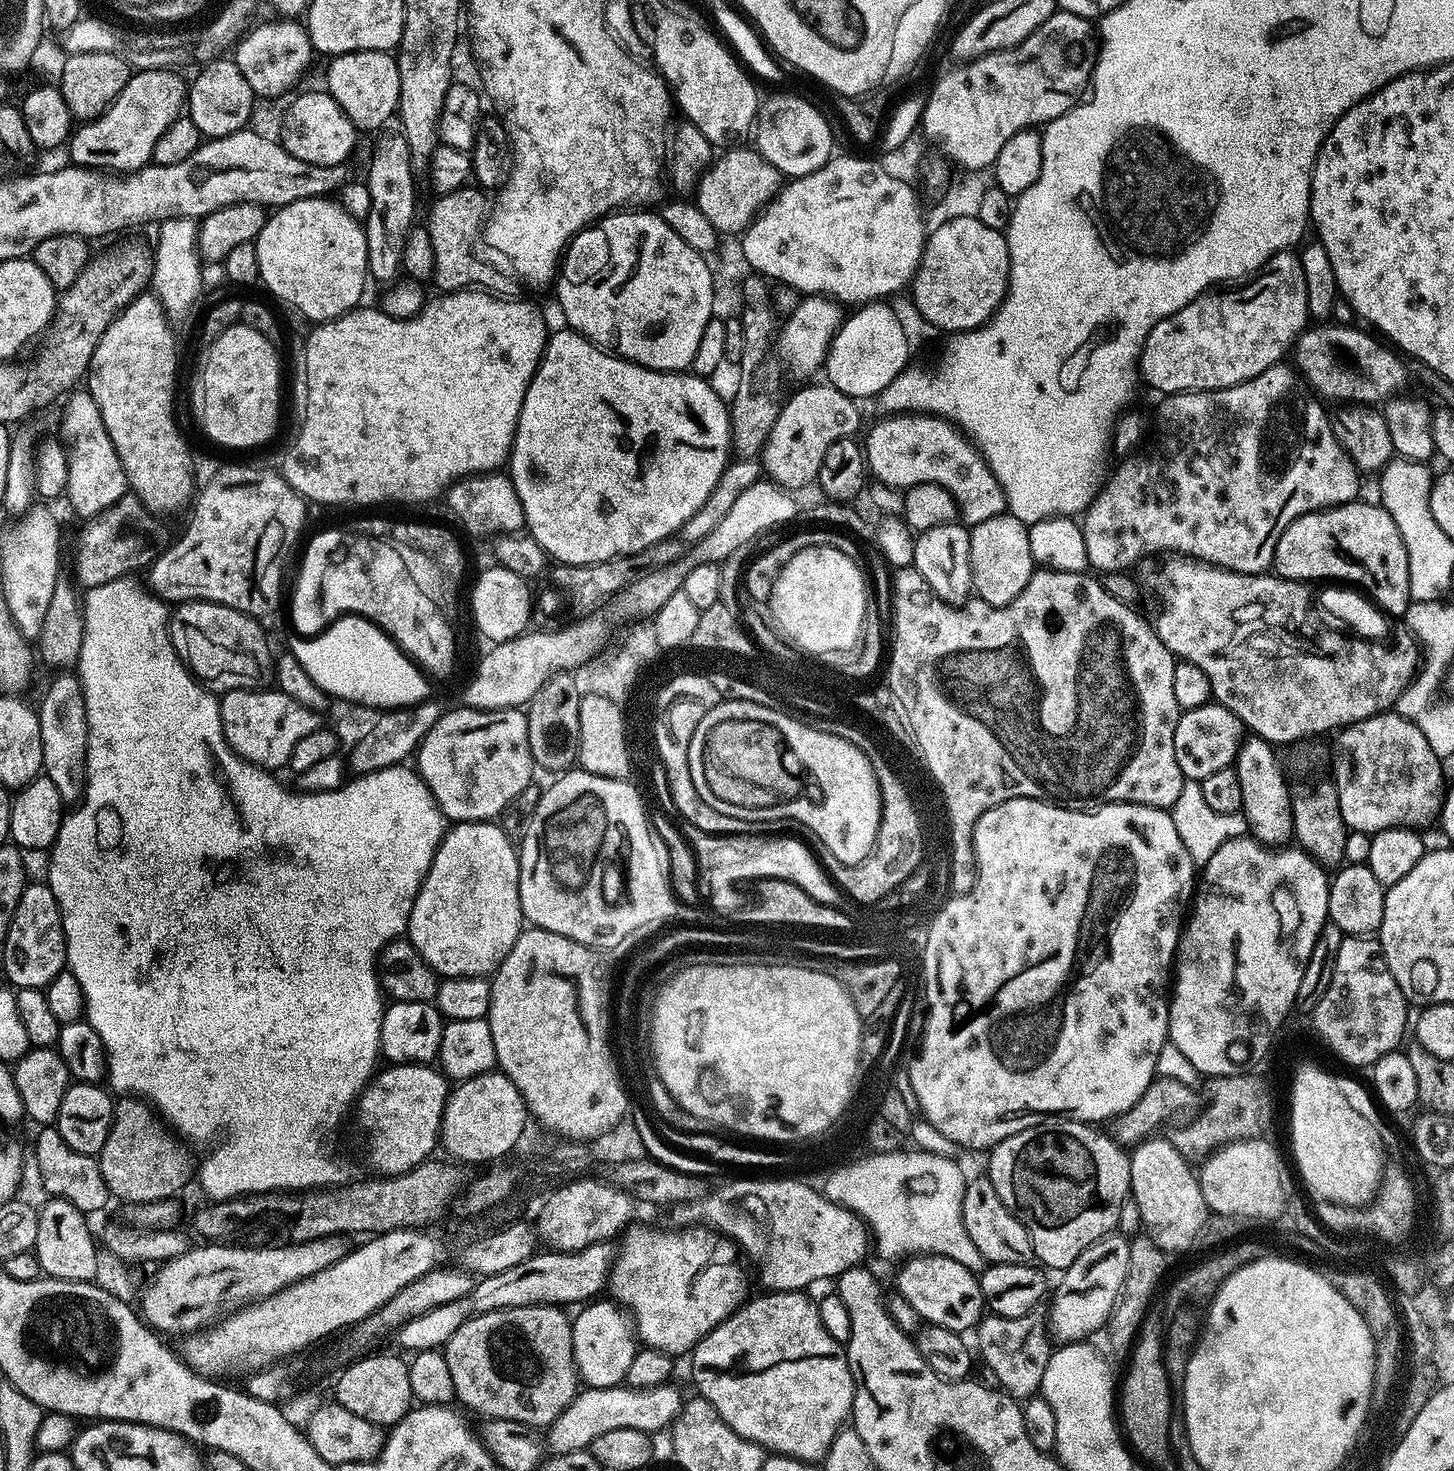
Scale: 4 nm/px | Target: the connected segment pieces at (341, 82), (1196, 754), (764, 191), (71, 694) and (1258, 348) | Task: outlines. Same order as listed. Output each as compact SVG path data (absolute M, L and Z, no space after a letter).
M391 51L386 52L343 52L340 56L331 57L328 63L328 84L326 90L342 106L346 118L361 133L372 132L380 128L388 119L395 117L400 102L400 79L398 78L398 65L395 55Z
M1209 702L1181 715L1174 730L1174 758L1178 758L1185 780L1205 780L1210 774L1218 774L1218 770L1233 767L1245 740L1244 723L1229 708Z
M736 146L725 151L724 156L715 161L708 173L700 180L696 189L694 203L710 218L710 226L716 228L717 233L743 233L748 225L768 207L770 201L777 196L782 187L780 171L770 162L766 162L759 152L751 147Z
M64 674L48 688L44 701L38 704L40 737L44 755L43 775L54 782L54 787L65 802L72 806L83 797L88 763L88 723L84 710L84 694L80 691L79 679Z
M1292 250L1275 252L1243 282L1203 292L1182 306L1182 310L1158 322L1158 326L1150 330L1144 349L1140 351L1140 375L1145 385L1157 388L1160 394L1211 392L1213 388L1229 388L1262 374L1272 364L1281 363L1287 357L1284 355L1287 352L1289 355L1290 349L1300 339L1300 333L1305 331L1309 320L1306 280L1300 256Z

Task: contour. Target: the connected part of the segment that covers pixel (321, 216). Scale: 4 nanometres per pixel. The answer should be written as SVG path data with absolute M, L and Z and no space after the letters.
M312 196L309 200L299 200L293 204L277 207L276 212L267 217L260 233L254 241L258 250L260 280L280 300L285 300L292 308L297 308L311 322L335 320L336 317L353 311L361 303L364 279L369 279L368 239L364 224L348 213L341 203L331 204L328 198Z

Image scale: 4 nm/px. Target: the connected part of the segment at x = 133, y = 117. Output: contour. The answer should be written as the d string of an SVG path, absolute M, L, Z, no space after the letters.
M166 68L133 71L116 101L101 116L81 123L73 131L70 137L71 163L93 170L107 170L112 174L127 174L145 167L152 159L154 142L158 142L158 138L162 138L166 126L170 126L170 122L179 118L185 111L186 80L184 84L184 80L179 74L181 74L179 71Z

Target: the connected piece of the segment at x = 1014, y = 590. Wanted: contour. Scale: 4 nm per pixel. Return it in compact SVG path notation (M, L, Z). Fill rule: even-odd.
M1010 514L986 518L984 522L971 525L970 566L972 586L979 599L985 600L995 608L1014 602L1014 598L1018 598L1026 582L1030 582L1034 571L1028 525Z

